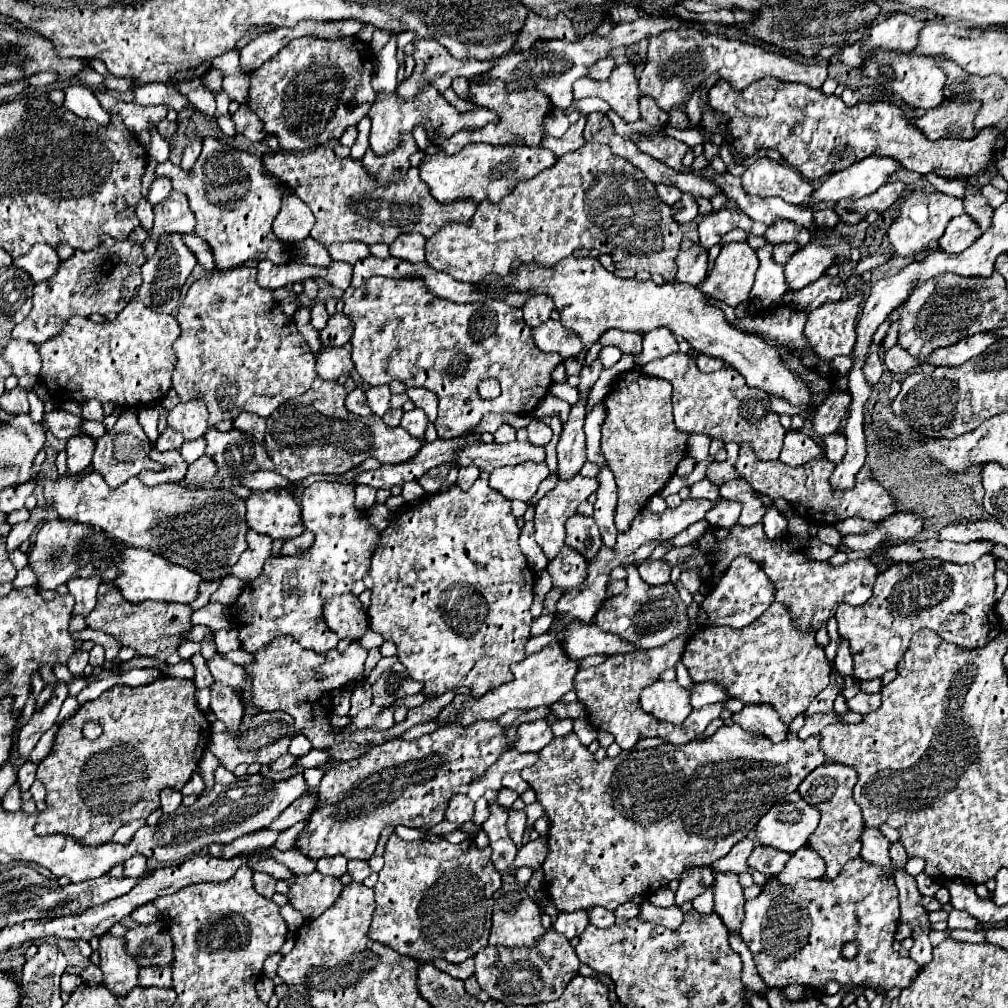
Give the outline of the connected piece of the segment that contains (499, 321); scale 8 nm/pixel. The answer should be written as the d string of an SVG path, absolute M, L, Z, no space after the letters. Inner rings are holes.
M370 277L360 287L348 287L342 299L344 313L348 313L354 323L354 335L350 343L352 361L358 375L368 385L382 385L386 383L388 375L388 379L402 381L406 387L434 391L438 397L436 431L440 439L450 439L472 431L488 411L532 411L548 393L552 385L552 371L564 363L564 359L556 357L556 353L544 353L534 345L530 327L524 323L522 309L518 307L492 303L492 307L486 311L484 303L458 305L428 293L420 279L390 277ZM488 377L498 379L502 387L500 397L492 401L484 401L478 395L478 383Z

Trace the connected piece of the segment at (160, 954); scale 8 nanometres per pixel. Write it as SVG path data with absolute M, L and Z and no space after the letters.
M164 923L138 925L126 933L126 949L142 967L172 965L172 939Z

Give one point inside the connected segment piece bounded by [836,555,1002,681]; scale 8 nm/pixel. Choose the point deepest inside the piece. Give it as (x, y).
(957, 600)

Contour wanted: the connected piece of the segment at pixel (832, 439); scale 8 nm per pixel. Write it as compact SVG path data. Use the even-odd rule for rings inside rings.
M832 433L828 437L822 437L824 443L824 455L832 463L840 463L846 453L846 437L842 433Z

